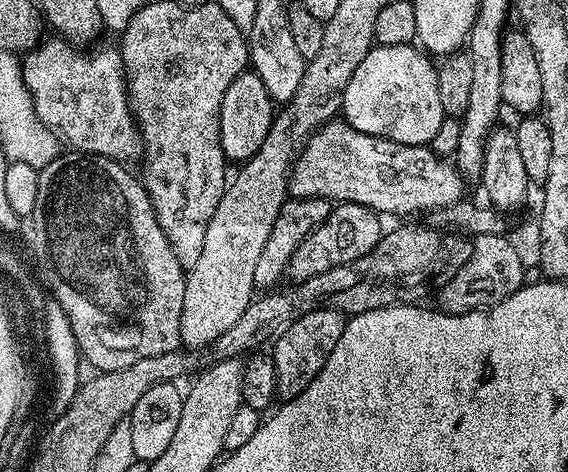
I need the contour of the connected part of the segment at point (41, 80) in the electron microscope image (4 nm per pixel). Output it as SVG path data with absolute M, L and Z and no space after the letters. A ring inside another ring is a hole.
M63 38L55 39L56 40L45 39L43 42L37 44L35 48L31 49L31 51L23 57L20 66L26 86L32 95L34 110L38 114L38 118L51 132L56 133L57 137L59 137L65 145L68 143L69 146L72 147L69 149L75 150L77 153L91 154L94 156L107 156L109 160L117 162L129 162L128 160L134 159L135 156L137 159L137 157L141 155L142 145L140 143L140 133L136 130L136 121L132 115L132 106L128 102L128 82L124 79L124 63L122 62L119 51L117 51L115 47L112 47L100 48L97 52L86 53L88 51L81 50L79 47L69 44L68 41Z

